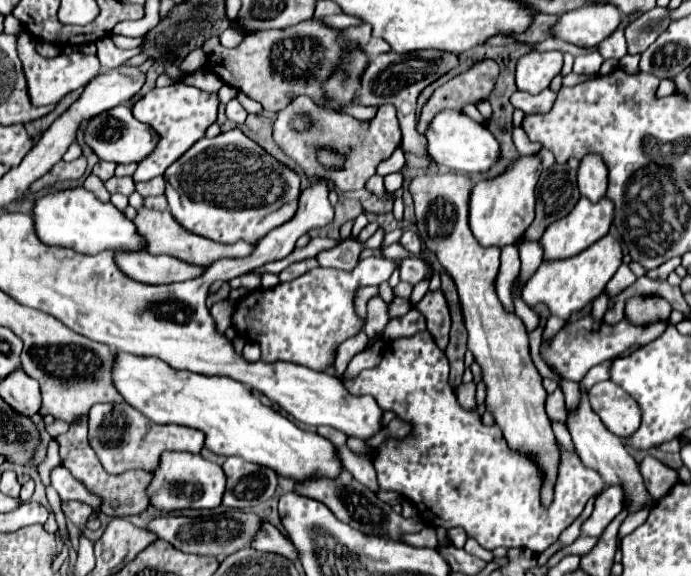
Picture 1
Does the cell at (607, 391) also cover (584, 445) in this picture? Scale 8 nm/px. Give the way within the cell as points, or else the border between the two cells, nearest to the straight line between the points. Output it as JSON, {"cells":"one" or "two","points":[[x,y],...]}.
{"cells":"two","points":[[588,390],[588,398],[593,411],[599,415],[608,432],[620,437],[623,441]]}

